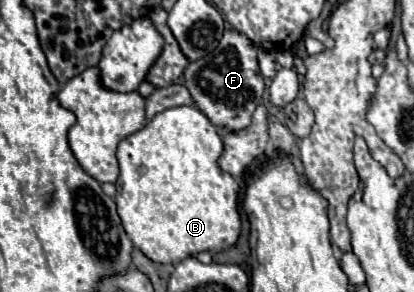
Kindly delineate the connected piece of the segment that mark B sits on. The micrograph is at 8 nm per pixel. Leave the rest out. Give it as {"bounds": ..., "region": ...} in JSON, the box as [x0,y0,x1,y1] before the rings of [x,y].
{"bounds":[115,106,241,264],"region":[[[175,106],[159,112],[147,126],[117,146],[117,160],[121,174],[115,182],[115,203],[123,226],[131,242],[153,262],[177,264],[183,258],[197,256],[203,250],[221,252],[231,248],[241,232],[241,218],[237,210],[239,184],[217,164],[223,152],[223,140],[207,116],[193,106]]]}

